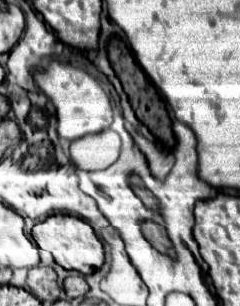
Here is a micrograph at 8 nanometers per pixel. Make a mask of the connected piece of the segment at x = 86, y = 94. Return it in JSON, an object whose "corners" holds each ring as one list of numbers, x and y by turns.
{"corners":[[50,63,42,73,34,73,38,87,50,97,50,101,56,107,58,115,58,135,66,141,80,139,84,135,100,133,110,127,112,123,112,107,108,101,108,95,100,87,100,83,88,75,86,71,72,67,72,65,62,65,62,63]]}

